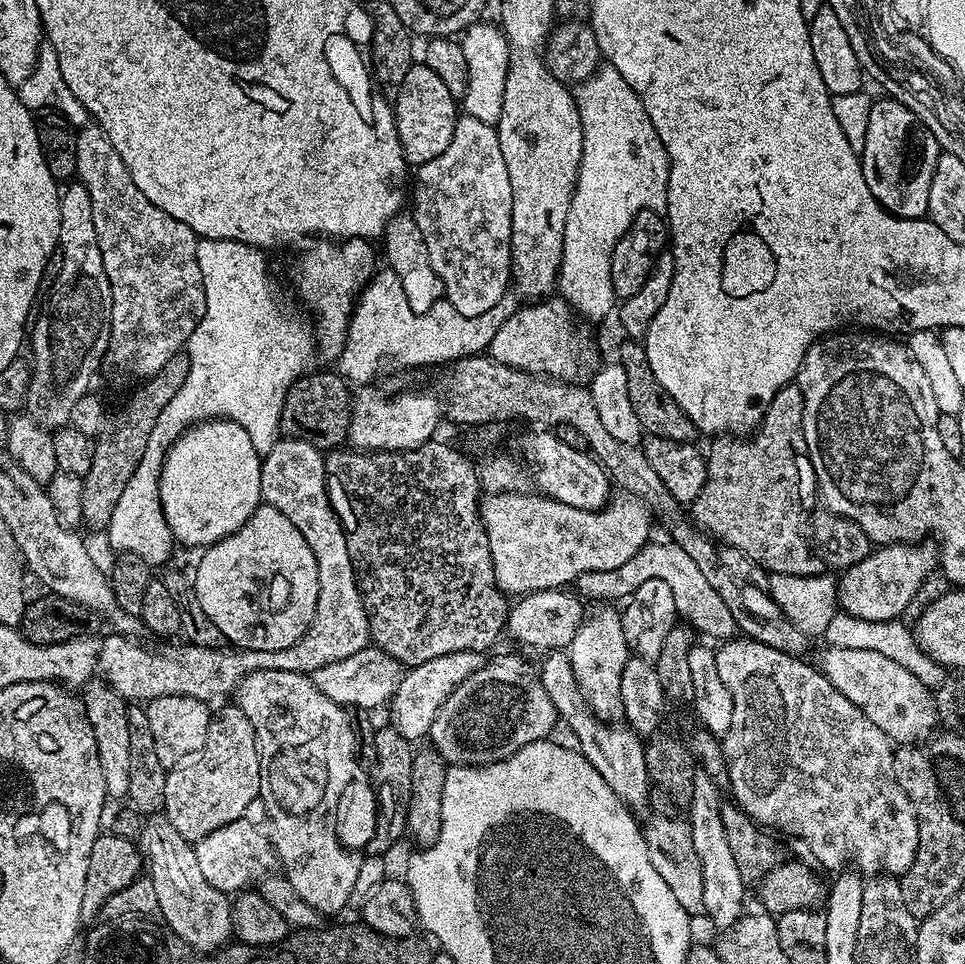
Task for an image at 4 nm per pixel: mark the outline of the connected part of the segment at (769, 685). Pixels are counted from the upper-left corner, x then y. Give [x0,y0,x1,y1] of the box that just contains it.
[715,638,874,869]

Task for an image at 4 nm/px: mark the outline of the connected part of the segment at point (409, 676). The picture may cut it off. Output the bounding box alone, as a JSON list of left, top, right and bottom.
[390,652,485,742]

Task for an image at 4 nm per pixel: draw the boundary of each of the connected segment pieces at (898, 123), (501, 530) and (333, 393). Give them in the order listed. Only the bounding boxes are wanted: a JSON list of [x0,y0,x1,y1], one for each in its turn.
[[858,98,942,220],[480,490,654,594],[280,371,353,450]]

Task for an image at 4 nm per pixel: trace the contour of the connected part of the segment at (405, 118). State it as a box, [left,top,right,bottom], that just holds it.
[394,62,458,166]

